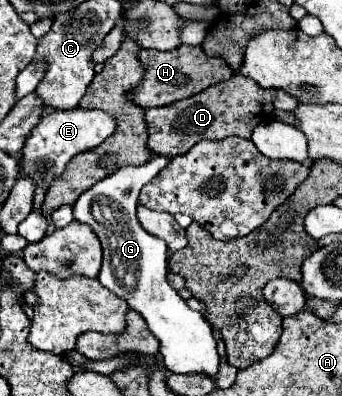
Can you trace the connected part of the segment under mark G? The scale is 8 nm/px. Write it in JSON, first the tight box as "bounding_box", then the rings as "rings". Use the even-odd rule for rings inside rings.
{"bounding_box":[73,155,219,377],"rings":[[[153,155],[149,163],[137,167],[127,165],[103,177],[79,195],[79,199],[73,203],[73,217],[81,223],[87,223],[103,245],[103,265],[97,277],[99,283],[127,301],[127,305],[147,321],[151,333],[161,343],[159,353],[165,367],[173,373],[203,373],[215,377],[219,371],[219,355],[215,337],[211,333],[213,329],[203,315],[189,309],[189,305],[167,283],[165,275],[169,267],[165,241],[149,235],[139,225],[135,215],[139,191],[167,165],[167,161],[167,157]]]}

